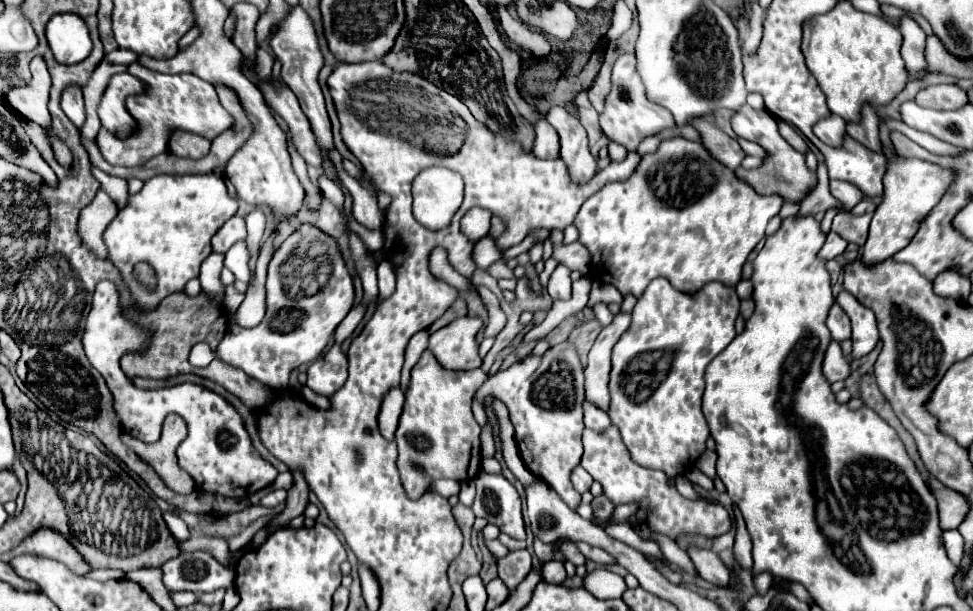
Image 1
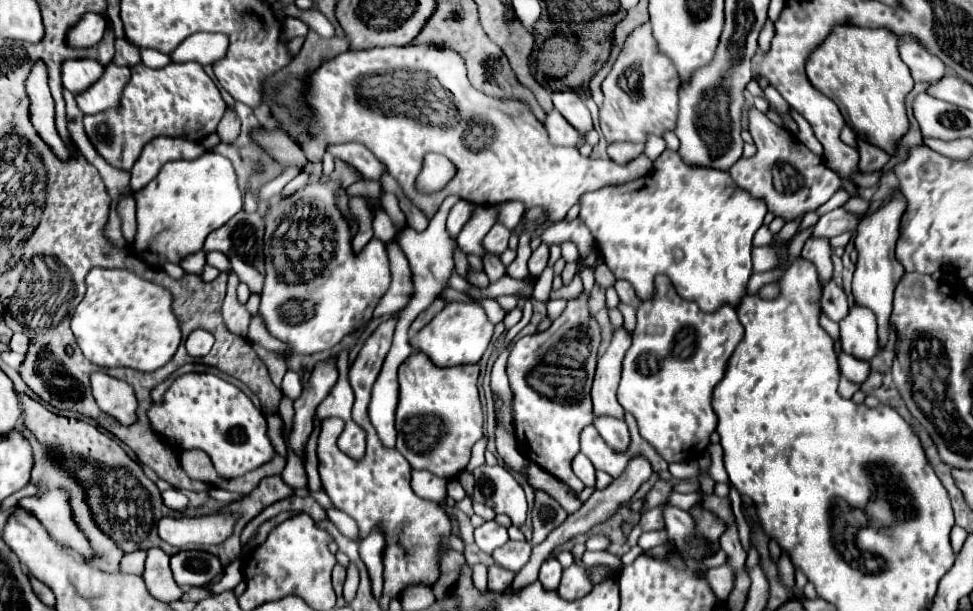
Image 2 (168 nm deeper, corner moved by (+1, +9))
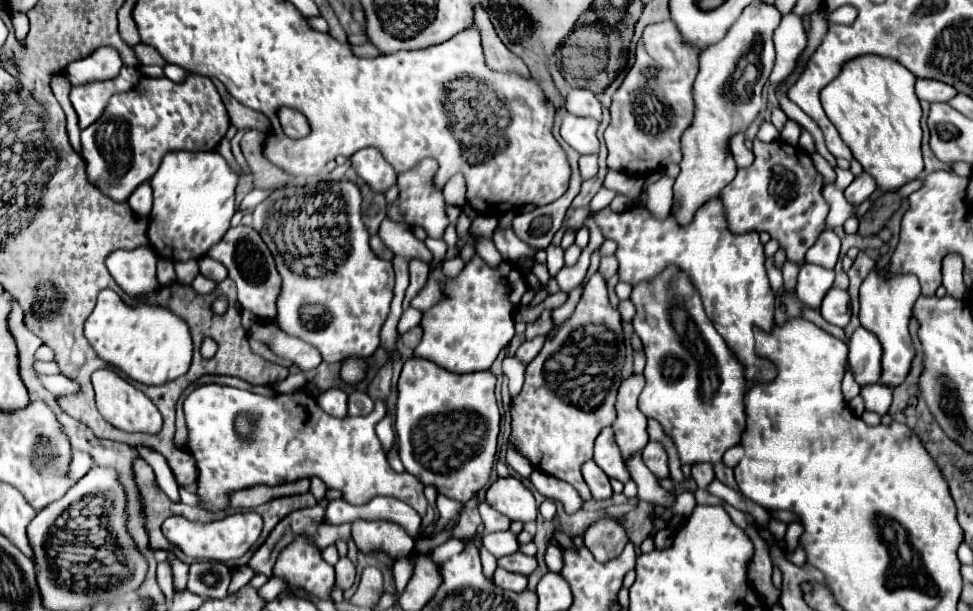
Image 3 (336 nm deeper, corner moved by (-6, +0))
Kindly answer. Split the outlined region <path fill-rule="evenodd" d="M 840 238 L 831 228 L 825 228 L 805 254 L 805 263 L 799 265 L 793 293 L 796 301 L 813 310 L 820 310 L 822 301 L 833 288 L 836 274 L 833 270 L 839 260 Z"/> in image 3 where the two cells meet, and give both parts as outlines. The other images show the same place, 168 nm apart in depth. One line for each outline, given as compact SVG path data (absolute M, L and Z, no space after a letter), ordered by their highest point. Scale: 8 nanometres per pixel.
M825 228L805 254L805 262L833 269L839 260L840 238L831 228Z
M805 262L799 265L793 296L802 306L819 311L824 297L833 288L834 278L833 269Z

